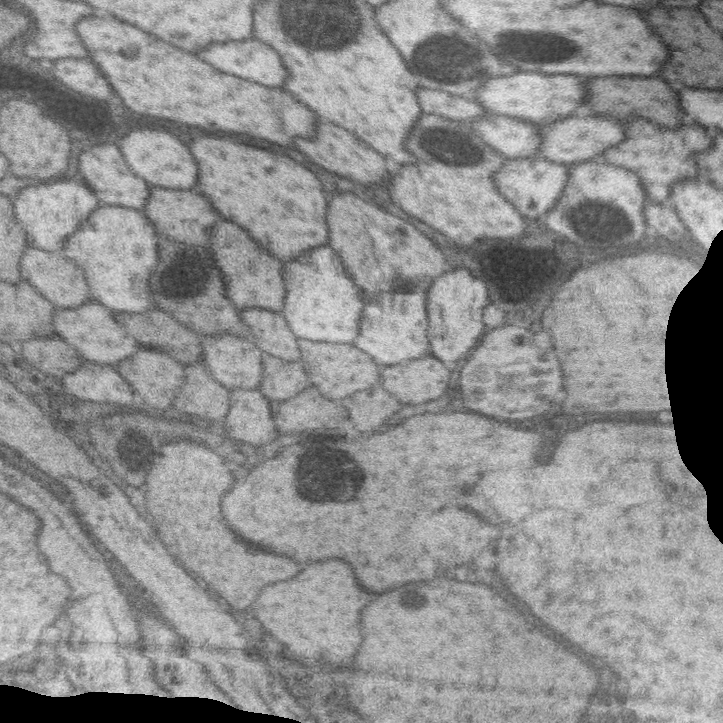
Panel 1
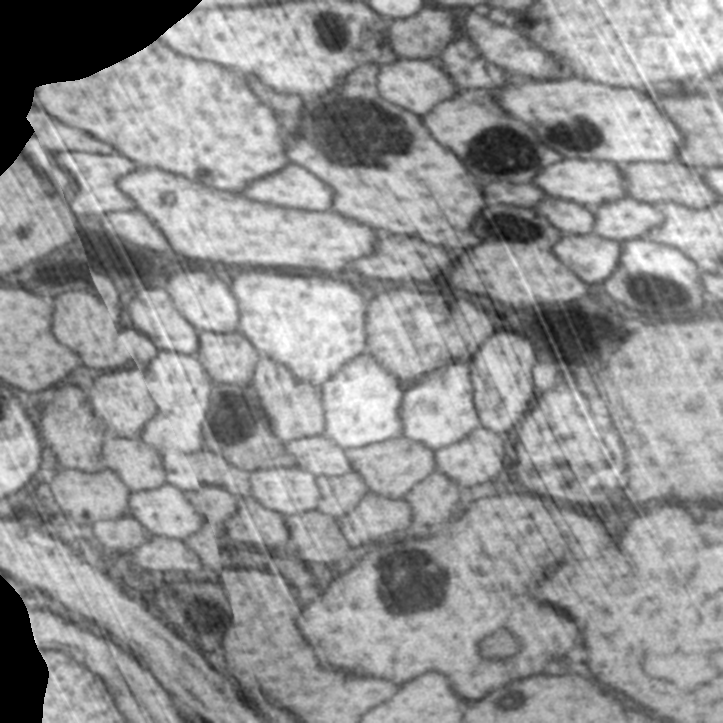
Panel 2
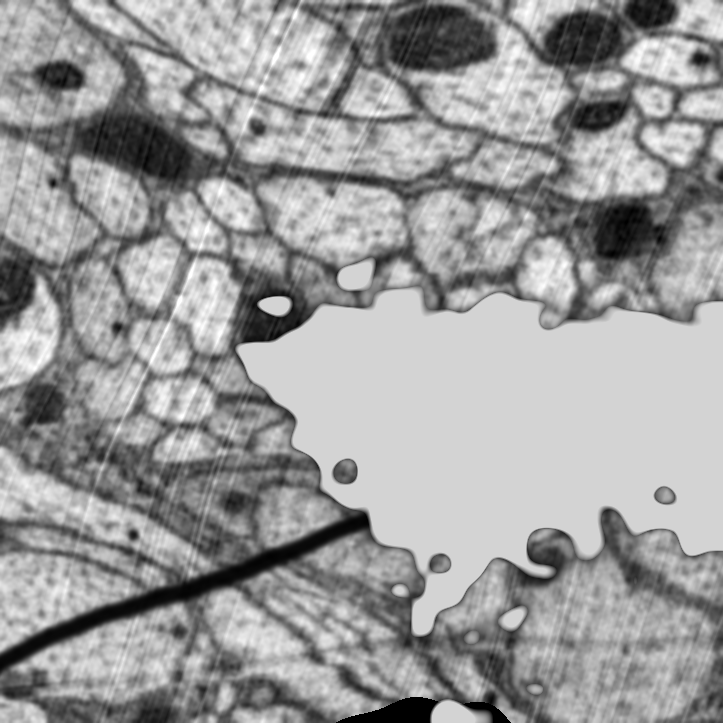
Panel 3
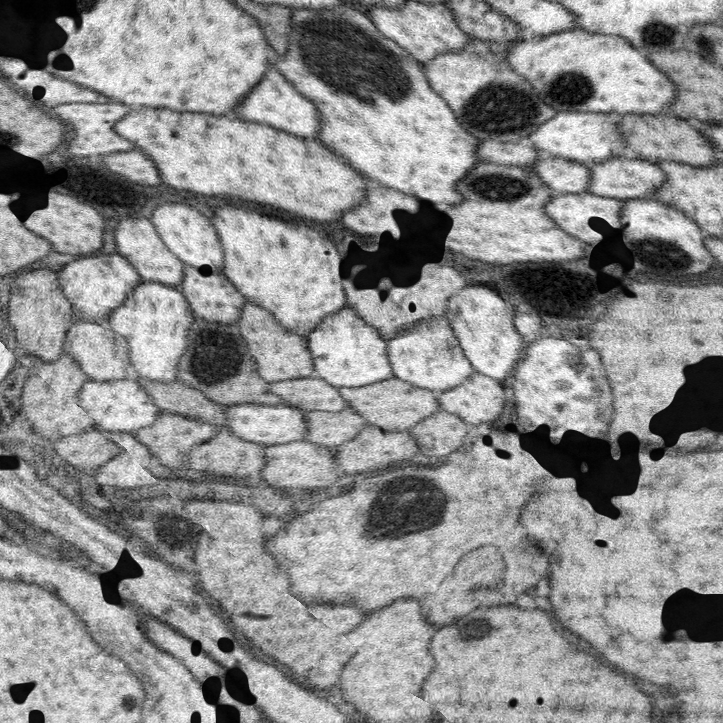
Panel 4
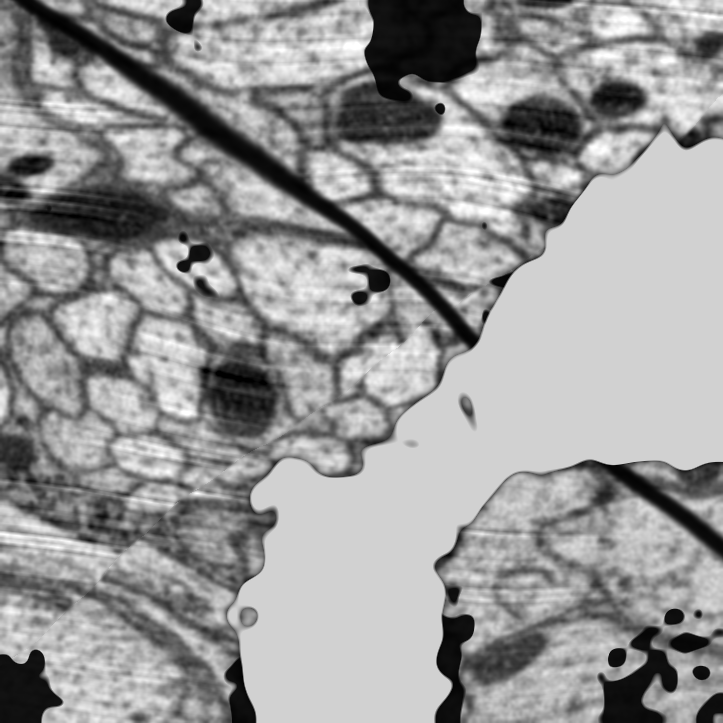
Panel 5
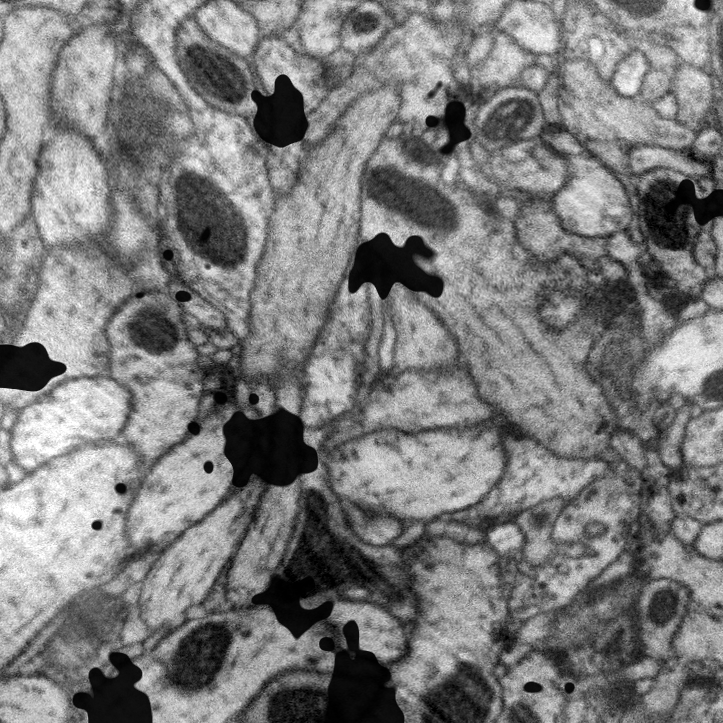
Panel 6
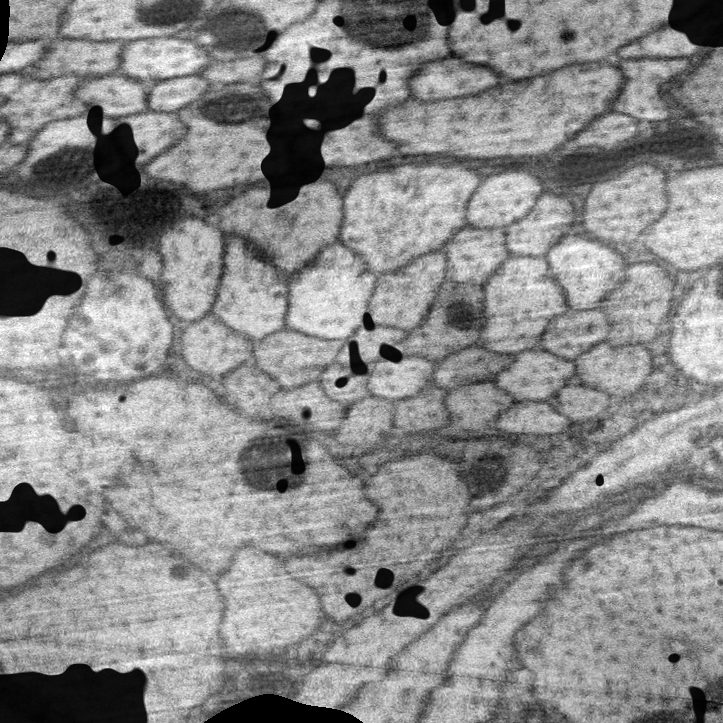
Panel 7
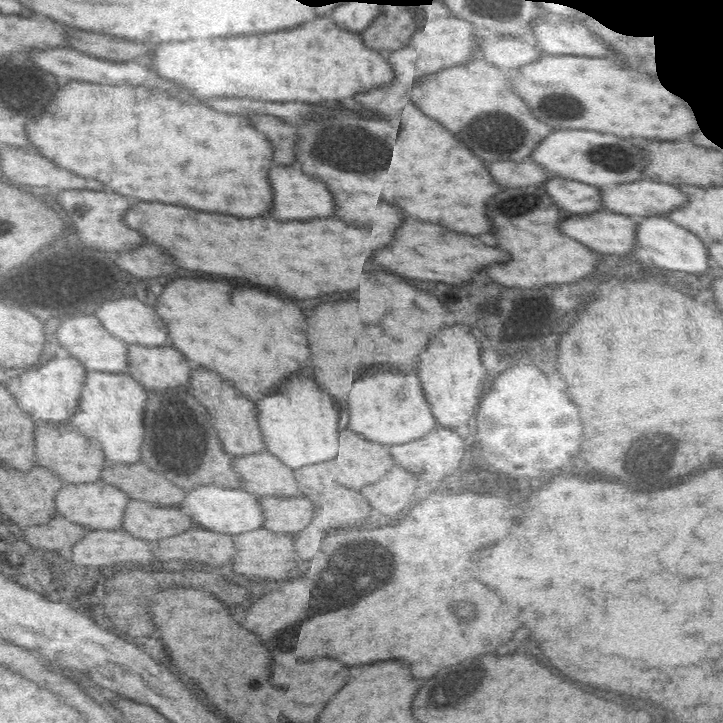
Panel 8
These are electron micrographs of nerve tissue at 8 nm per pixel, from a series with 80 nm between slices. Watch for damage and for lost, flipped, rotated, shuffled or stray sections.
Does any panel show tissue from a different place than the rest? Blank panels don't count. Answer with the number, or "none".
6

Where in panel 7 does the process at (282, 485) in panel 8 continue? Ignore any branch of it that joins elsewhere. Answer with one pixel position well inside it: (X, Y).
(369, 344)

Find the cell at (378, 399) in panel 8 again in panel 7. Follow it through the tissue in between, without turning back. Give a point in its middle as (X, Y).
(252, 310)

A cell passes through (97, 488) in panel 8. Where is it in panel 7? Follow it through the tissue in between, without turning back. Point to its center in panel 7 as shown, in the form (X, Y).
(534, 376)

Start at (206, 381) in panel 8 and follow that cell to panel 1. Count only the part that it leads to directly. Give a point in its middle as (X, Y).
(254, 277)

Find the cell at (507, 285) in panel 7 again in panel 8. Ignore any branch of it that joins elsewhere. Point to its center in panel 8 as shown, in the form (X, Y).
(112, 407)

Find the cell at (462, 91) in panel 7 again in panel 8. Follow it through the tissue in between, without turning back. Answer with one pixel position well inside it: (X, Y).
(296, 196)

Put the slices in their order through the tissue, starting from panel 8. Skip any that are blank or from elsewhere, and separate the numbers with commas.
8, 5, 3, 4, 2, 1, 7

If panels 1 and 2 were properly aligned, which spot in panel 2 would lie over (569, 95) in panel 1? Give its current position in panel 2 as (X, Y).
(597, 180)

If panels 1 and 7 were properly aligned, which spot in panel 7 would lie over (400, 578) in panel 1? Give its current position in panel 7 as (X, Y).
(199, 555)

